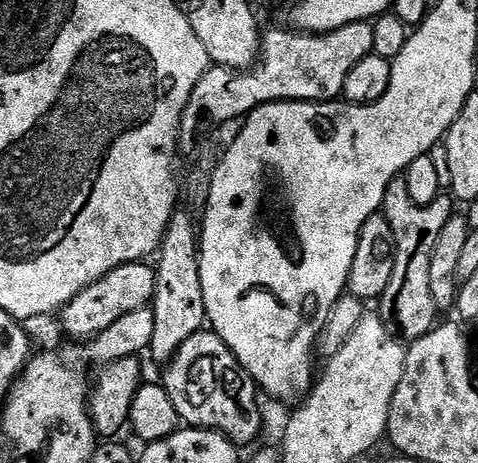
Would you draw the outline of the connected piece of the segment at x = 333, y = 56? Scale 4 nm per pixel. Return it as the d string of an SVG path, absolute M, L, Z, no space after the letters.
M373 22L344 25L323 35L311 35L297 29L270 31L261 36L258 62L242 70L211 65L196 81L192 97L182 114L180 139L183 144L194 139L198 123L211 119L214 123L245 120L257 107L269 103L329 103L337 100L344 89L348 73L373 52Z

